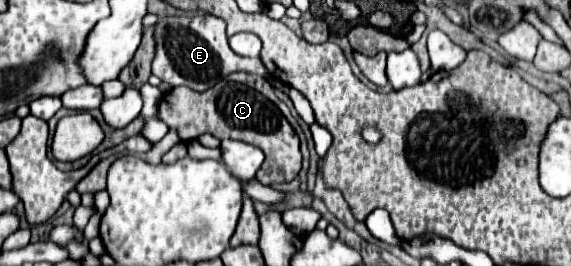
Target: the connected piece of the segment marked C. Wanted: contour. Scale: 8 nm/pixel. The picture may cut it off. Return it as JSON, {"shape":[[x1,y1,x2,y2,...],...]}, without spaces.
{"shape":[[222,79,204,93,198,93,190,87,174,87,172,91,164,93,160,101,160,119,168,125,168,129,176,129,182,141,192,141,202,133,210,133,218,139,238,139,260,147,266,159,258,169,256,179,262,185,292,181,302,167,300,139,286,117,270,99,242,83]]}

